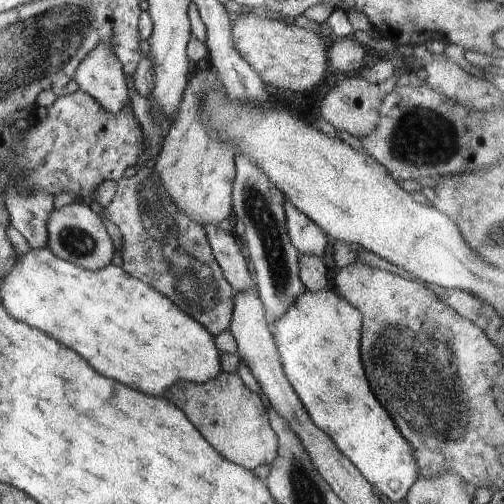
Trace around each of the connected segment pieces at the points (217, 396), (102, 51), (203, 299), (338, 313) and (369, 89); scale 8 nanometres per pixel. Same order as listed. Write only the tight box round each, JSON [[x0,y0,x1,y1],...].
[[164,371,278,471],[75,44,130,114],[90,164,235,336],[273,289,418,503],[321,76,384,141]]

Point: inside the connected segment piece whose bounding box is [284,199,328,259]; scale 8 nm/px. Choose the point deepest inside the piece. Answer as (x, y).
(308, 238)

